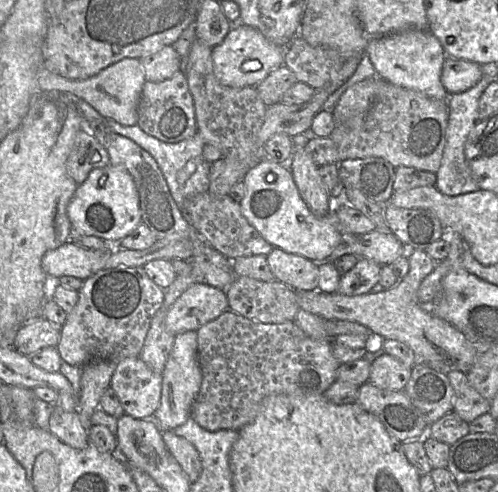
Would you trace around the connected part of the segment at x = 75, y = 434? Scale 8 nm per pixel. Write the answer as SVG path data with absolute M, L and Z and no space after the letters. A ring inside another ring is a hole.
M55 405L48 430L63 443L75 449L85 449L89 443L89 433L81 424L79 414L66 412Z

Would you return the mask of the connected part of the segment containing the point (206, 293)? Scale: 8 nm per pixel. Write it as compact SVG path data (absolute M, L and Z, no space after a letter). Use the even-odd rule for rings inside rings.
M196 282L174 302L166 316L166 328L174 335L198 330L229 308L226 290Z

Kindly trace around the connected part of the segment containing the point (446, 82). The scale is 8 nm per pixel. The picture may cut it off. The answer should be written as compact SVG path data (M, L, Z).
M446 57L441 71L441 83L449 94L456 94L475 86L482 75L482 67L479 64Z

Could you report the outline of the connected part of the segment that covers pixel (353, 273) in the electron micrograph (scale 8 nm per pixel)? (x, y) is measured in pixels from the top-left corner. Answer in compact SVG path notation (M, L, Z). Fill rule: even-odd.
M359 258L358 263L340 278L337 293L346 296L370 294L370 290L379 283L381 265L367 258Z

